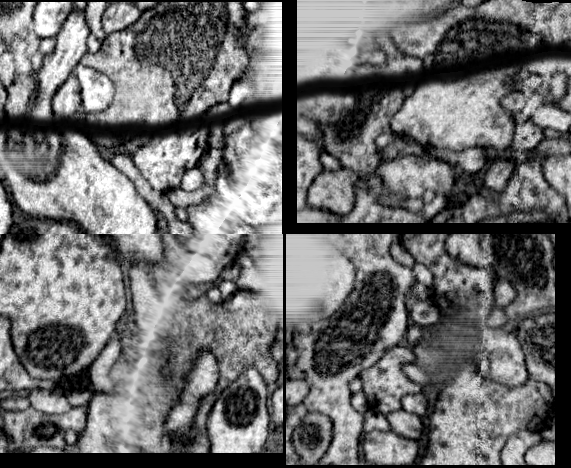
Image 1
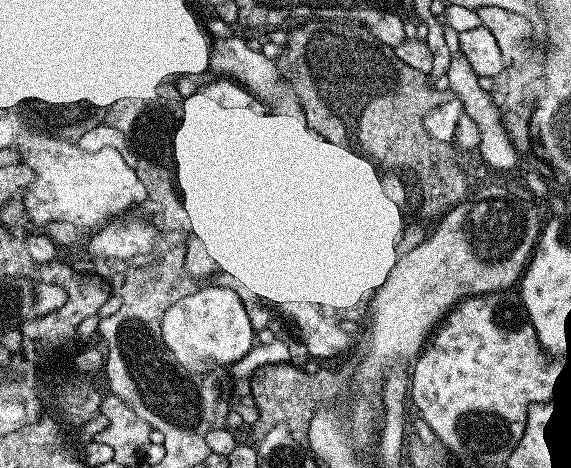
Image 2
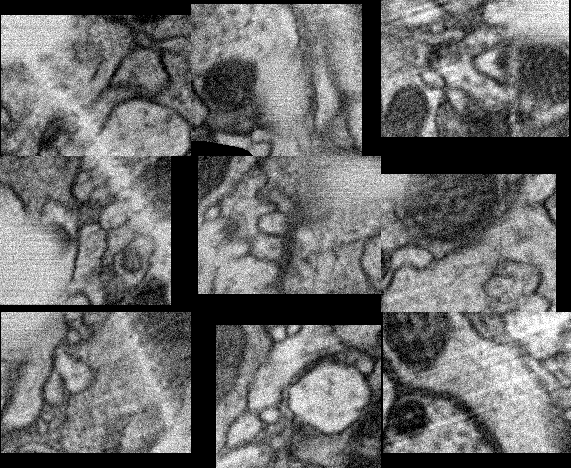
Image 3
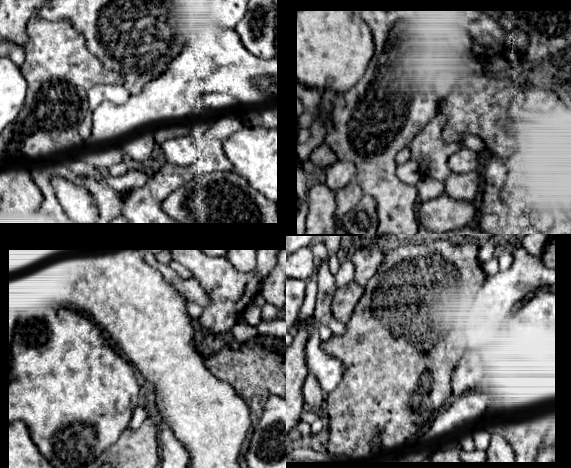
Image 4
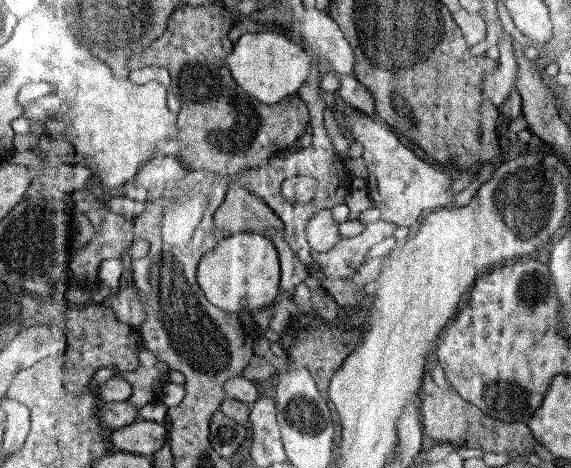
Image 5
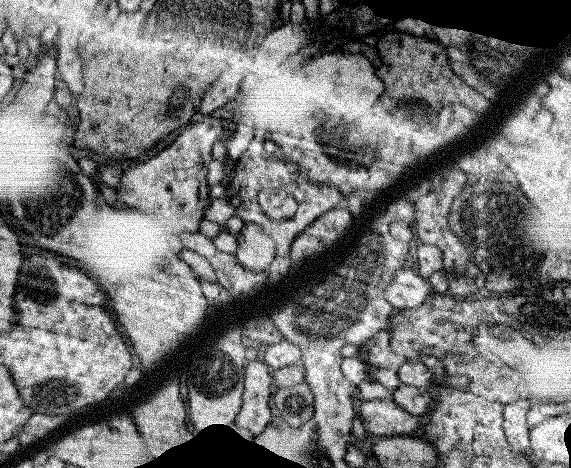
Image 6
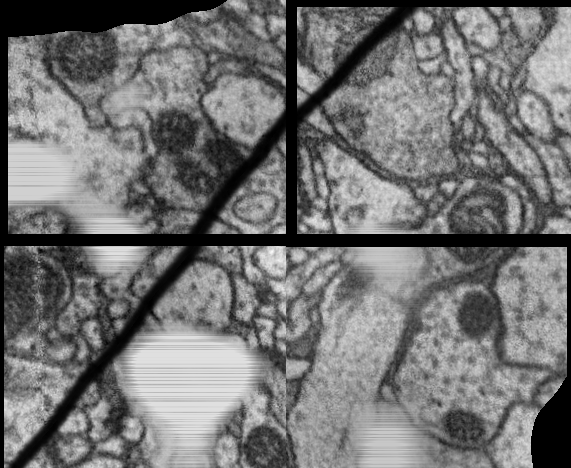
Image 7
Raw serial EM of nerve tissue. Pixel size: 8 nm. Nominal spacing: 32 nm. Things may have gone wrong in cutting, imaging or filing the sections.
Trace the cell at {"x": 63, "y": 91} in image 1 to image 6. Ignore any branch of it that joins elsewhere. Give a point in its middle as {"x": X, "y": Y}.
{"x": 62, "y": 95}

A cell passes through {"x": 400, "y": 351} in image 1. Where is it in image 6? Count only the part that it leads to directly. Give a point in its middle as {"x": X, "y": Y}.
{"x": 382, "y": 361}

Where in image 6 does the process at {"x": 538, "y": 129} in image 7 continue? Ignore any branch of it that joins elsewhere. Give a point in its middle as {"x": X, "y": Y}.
{"x": 0, "y": 83}

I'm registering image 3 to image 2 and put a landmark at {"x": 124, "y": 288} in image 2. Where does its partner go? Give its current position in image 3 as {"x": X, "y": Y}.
{"x": 414, "y": 59}

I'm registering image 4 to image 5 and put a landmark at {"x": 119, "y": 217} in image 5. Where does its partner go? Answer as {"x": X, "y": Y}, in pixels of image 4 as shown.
{"x": 138, "y": 193}

